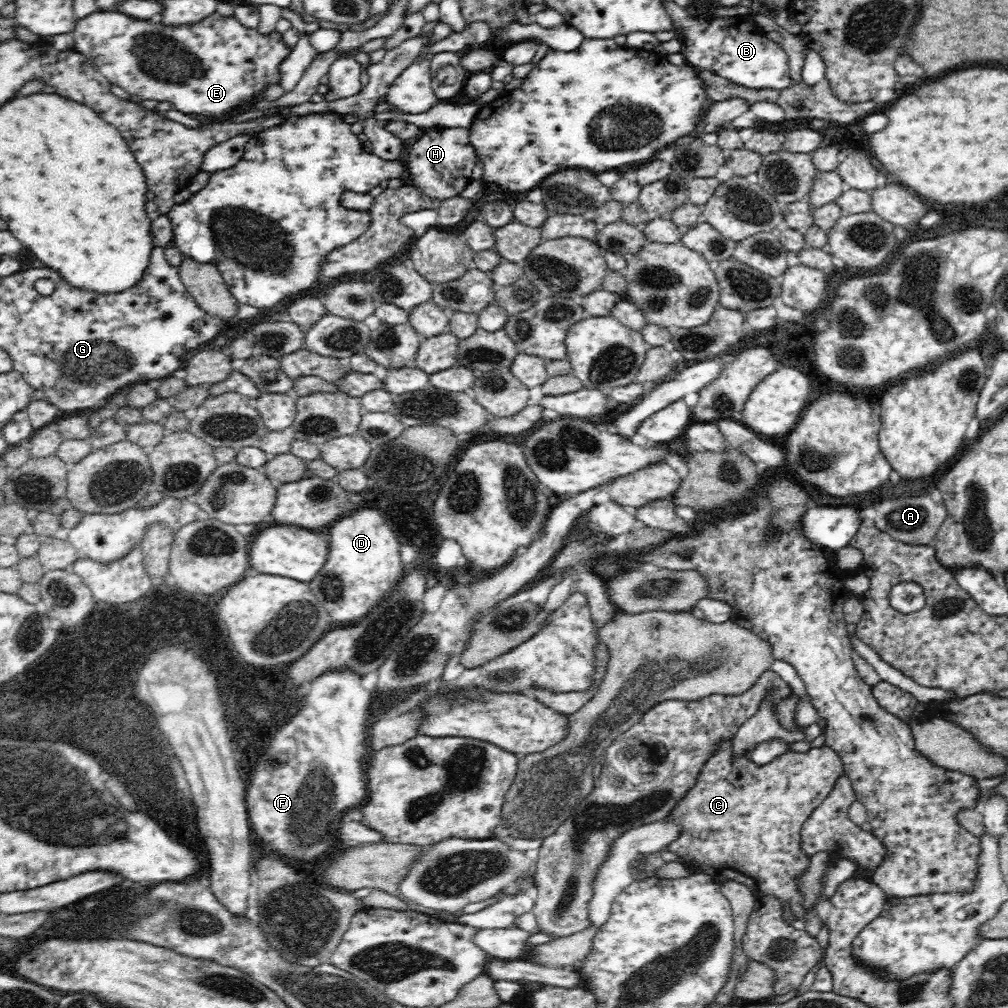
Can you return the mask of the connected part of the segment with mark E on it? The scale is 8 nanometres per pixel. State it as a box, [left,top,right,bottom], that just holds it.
[71,11,291,121]

